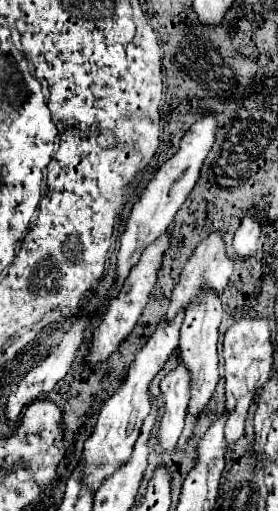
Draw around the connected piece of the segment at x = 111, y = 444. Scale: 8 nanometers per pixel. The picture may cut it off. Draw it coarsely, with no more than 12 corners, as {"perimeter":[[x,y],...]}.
{"perimeter":[[184,311],[160,319],[84,441],[96,491],[132,455],[148,385],[178,347]]}

